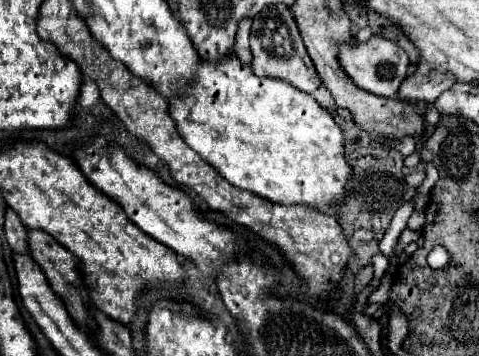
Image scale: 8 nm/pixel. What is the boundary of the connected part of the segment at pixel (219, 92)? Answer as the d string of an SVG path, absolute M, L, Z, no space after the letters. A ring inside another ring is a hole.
M237 56L235 60L227 60L227 64L201 62L199 76L187 86L183 98L169 104L169 112L177 122L183 140L229 184L283 206L301 204L321 210L333 204L345 204L345 184L351 180L353 172L345 160L343 130L329 110L321 108L313 96L291 88L291 84L255 76L249 66L237 60Z

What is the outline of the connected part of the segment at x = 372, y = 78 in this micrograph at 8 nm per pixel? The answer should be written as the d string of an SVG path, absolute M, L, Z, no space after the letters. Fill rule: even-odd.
M373 34L367 42L359 42L357 38L353 38L351 42L339 42L337 60L355 86L377 96L387 96L387 98L395 98L409 68L407 54L395 42L377 34Z

